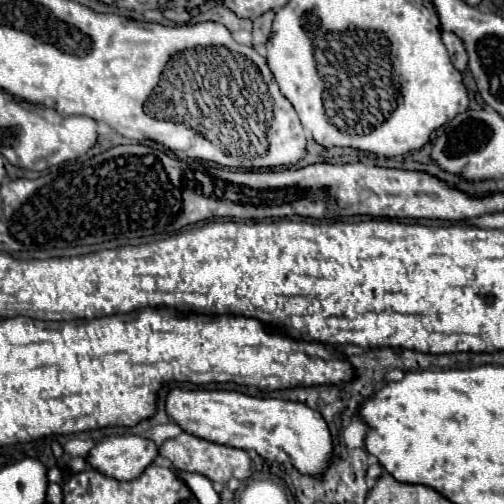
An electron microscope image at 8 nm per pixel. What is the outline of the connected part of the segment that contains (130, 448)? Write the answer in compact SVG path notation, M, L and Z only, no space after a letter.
M115 435L95 445L87 455L87 463L109 477L129 481L139 477L157 455L159 447L147 437Z

